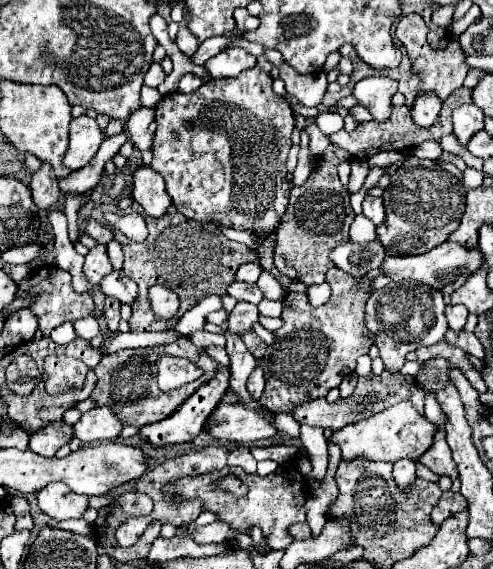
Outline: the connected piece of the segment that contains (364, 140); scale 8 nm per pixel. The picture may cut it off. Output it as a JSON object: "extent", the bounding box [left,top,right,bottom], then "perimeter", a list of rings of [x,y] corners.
{"extent":[328,86,472,160],"perimeter":[[[462,86],[460,90],[454,92],[454,96],[450,96],[450,98],[446,100],[446,104],[442,104],[440,118],[438,118],[438,122],[436,122],[434,126],[430,126],[430,128],[420,128],[420,126],[416,126],[416,124],[412,122],[412,118],[410,118],[410,108],[408,108],[408,106],[394,106],[394,108],[392,108],[392,116],[390,116],[388,120],[384,120],[384,122],[374,122],[374,120],[372,120],[372,122],[362,122],[362,124],[358,124],[356,130],[352,130],[352,132],[338,130],[336,134],[330,134],[328,138],[330,138],[332,144],[338,144],[342,150],[346,150],[348,154],[356,156],[358,160],[366,160],[366,158],[370,158],[370,156],[374,156],[374,154],[378,154],[378,152],[382,152],[382,150],[392,150],[396,142],[402,142],[406,148],[412,148],[412,146],[418,146],[418,144],[424,142],[424,140],[440,140],[442,136],[452,134],[452,110],[454,110],[456,106],[464,104],[464,102],[472,102],[472,98],[470,98],[470,88],[464,88],[464,86]]]}

